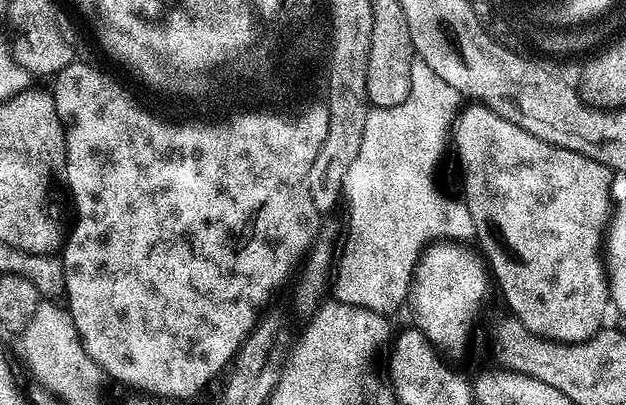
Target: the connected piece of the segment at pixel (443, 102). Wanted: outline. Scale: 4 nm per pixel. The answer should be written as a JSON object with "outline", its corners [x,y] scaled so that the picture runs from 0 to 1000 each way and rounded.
{"outline":[[[663,151],[658,160],[658,210],[655,212],[655,227],[652,230],[652,240],[642,252],[639,259],[633,259],[631,264],[601,264],[596,267],[586,281],[585,296],[581,299],[581,348],[575,348],[575,378],[569,378],[569,398],[562,398],[562,417],[556,417],[556,427],[550,437],[550,457],[546,459],[546,477],[550,484],[550,511],[553,501],[553,531],[556,538],[559,538],[559,563],[553,570],[553,602],[546,610],[546,632],[538,632],[537,640],[537,674],[540,664],[540,681],[532,681],[530,689],[530,714],[534,704],[534,728],[532,736],[538,741],[542,748],[548,748],[550,753],[559,753],[562,758],[573,758],[575,763],[585,763],[588,768],[593,768],[594,773],[601,773],[602,778],[615,778],[618,783],[628,780],[628,768],[636,768],[641,763],[641,758],[645,758],[645,751],[650,746],[652,731],[655,726],[655,701],[661,696],[661,664],[668,657],[677,622],[688,607],[687,600],[692,595],[692,590],[706,590],[700,595],[744,595],[738,590],[751,590],[756,593],[759,588],[757,578],[757,548],[754,546],[754,526],[748,526],[748,516],[744,514],[743,499],[733,496],[730,489],[717,491],[716,484],[711,481],[709,474],[704,472],[703,464],[698,462],[696,454],[693,454],[693,420],[700,412],[700,400],[706,393],[706,370],[714,370],[716,363],[716,336],[720,331],[724,309],[725,309],[725,289],[732,281],[735,272],[735,237],[728,220],[722,220],[722,210],[716,210],[716,200],[708,200],[704,190],[696,190],[696,180],[690,180],[690,170],[684,170],[684,160],[681,156],[676,156],[673,151]]]}

